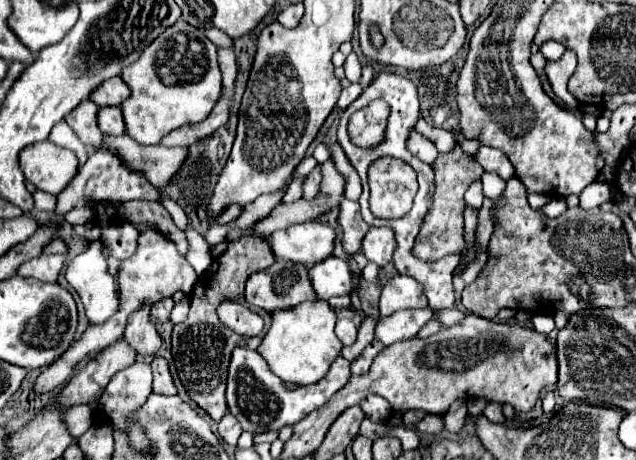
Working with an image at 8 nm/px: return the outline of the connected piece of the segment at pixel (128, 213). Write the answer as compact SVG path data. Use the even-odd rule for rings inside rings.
M130 200L125 203L121 203L119 211L117 212L119 217L126 219L127 221L153 221L157 225L157 229L167 235L175 245L177 245L177 251L181 251L183 255L187 253L187 239L185 239L185 233L179 231L171 219L171 215L167 213L167 209L159 203L159 201L149 200Z

